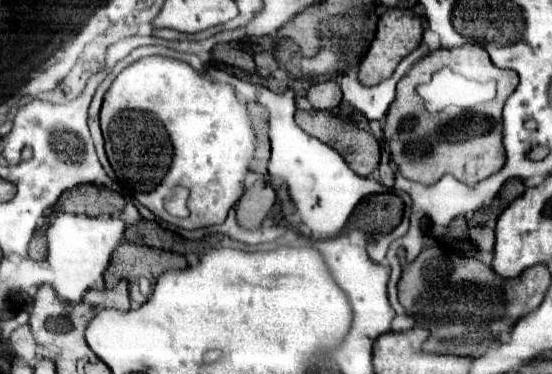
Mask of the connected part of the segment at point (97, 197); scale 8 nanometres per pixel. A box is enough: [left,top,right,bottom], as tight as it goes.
[58,185,126,215]

